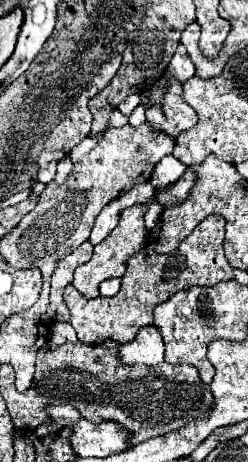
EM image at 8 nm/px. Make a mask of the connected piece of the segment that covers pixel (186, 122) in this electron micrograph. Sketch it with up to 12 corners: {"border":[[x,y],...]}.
{"border":[[178,82],[168,86],[162,106],[148,108],[156,130],[176,138],[196,124]]}

